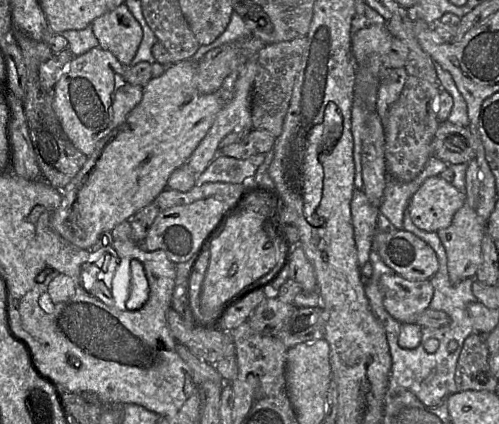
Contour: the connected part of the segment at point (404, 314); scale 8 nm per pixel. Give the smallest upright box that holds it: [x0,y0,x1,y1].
[379,274,433,324]

